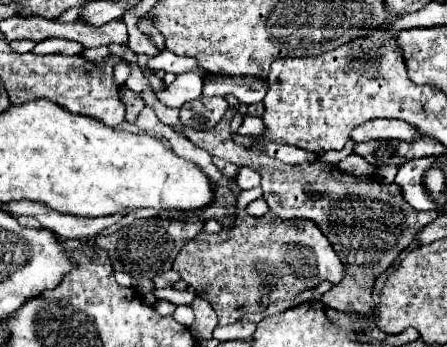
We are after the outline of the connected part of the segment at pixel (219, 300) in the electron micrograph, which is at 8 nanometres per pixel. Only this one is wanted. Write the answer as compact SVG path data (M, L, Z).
M242 211L238 213L236 225L232 229L222 229L220 233L200 231L200 235L190 243L186 243L186 247L178 253L174 261L174 269L182 275L182 279L190 285L194 293L204 297L212 305L220 323L224 325L234 323L248 313L260 313L276 301L292 301L298 293L306 289L314 289L322 281L330 281L332 285L338 285L346 271L344 263L334 253L330 241L322 235L322 231L312 221L283 220L271 211L262 217L252 217Z

